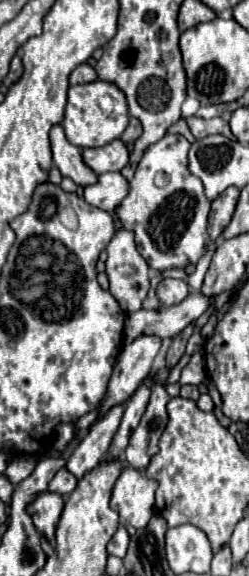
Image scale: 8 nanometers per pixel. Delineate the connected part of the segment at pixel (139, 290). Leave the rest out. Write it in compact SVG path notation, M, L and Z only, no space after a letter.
M123 227L115 231L113 239L107 245L107 255L111 295L119 301L123 311L139 311L149 291L149 265L137 251L135 235Z

